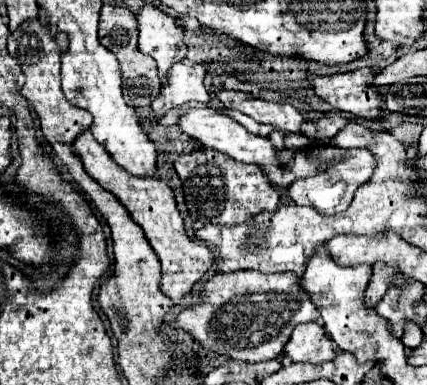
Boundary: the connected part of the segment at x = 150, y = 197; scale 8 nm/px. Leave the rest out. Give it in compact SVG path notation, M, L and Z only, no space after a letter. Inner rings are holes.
M86 129L74 139L72 151L76 157L80 157L86 173L94 181L98 181L106 191L110 191L128 209L130 217L142 227L150 247L154 249L154 253L162 263L160 289L178 305L182 297L192 289L192 285L210 269L214 261L214 253L203 242L188 239L184 231L184 221L180 217L180 211L176 209L172 189L162 179L156 179L152 175L146 175L146 177L130 175L126 169L122 169L118 163L112 161L106 149L94 139L90 129Z

